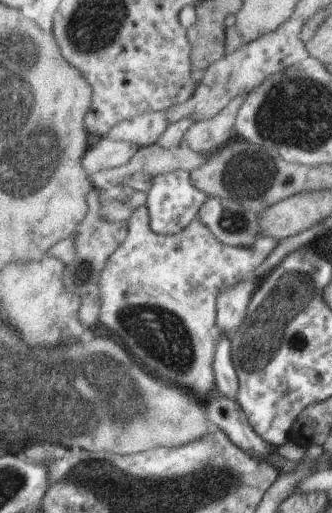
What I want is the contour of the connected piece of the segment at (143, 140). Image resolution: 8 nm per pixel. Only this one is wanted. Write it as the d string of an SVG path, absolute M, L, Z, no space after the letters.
M165 111L145 113L114 126L107 136L111 140L132 142L139 147L148 147L157 144L168 128L169 122Z

